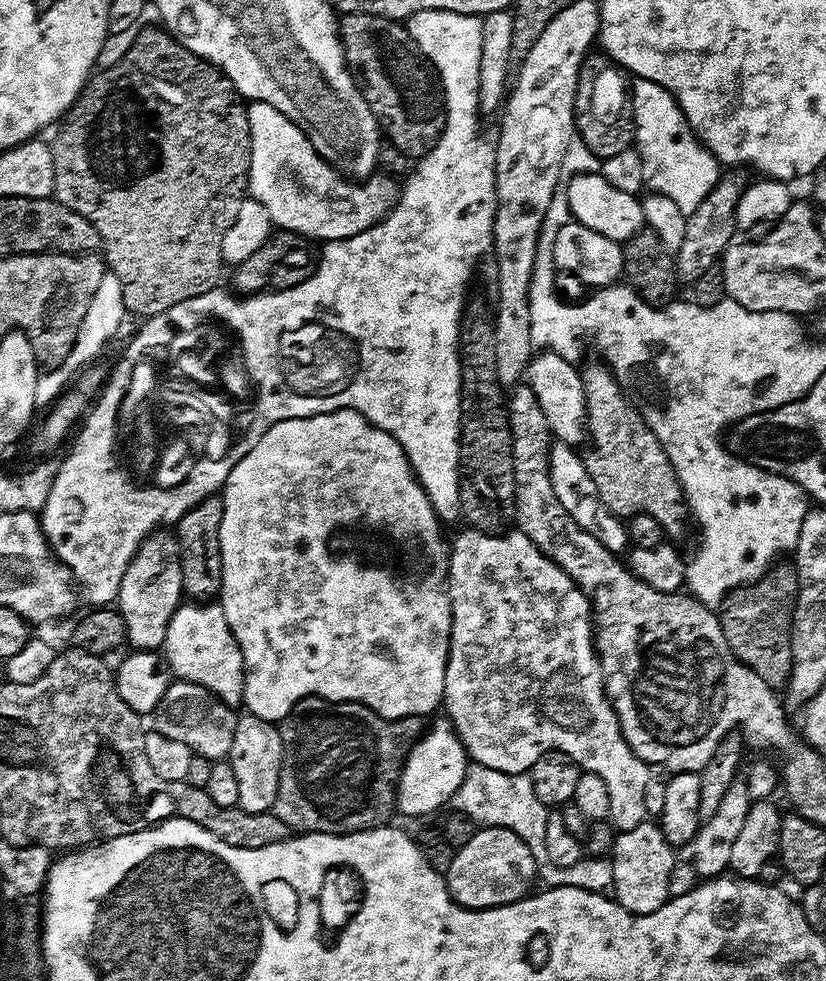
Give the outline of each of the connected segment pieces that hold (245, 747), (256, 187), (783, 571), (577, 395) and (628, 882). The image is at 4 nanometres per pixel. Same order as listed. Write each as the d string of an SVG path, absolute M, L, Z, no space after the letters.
M241 715L236 721L234 746L230 763L234 778L238 778L238 807L248 816L262 816L271 813L276 806L280 775L284 765L284 747L279 727L270 725L257 716Z
M255 102L249 103L246 109L252 139L247 191L251 199L257 200L263 206L277 229L307 236L312 242L349 240L370 230L375 224L381 224L392 213L401 193L401 189L398 184L396 188L394 181L383 180L380 174L376 174L363 182L349 182L317 154L306 133L297 124L290 122L286 114L274 110L274 106L269 104Z
M788 562L777 563L768 569L761 580L730 593L718 612L732 653L750 670L754 670L754 674L758 674L766 686L777 690L787 689L788 679L792 676L792 623L796 621L796 607L800 601L800 576L791 563L784 563Z
M545 351L537 355L526 369L526 384L536 395L538 406L542 406L542 414L548 423L548 431L559 443L569 446L580 446L585 443L588 427L588 411L586 410L586 396L584 394L584 379L581 369L571 360L562 359L557 352Z
M649 822L638 826L638 830L619 833L610 857L614 870L612 892L616 903L621 904L635 916L654 914L667 904L672 892L672 875L676 872L674 846L664 836L663 827Z

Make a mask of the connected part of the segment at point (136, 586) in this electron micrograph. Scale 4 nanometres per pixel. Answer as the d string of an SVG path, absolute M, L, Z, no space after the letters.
M157 530L144 541L122 578L118 611L125 618L127 643L136 650L163 649L172 615L185 599L180 541L168 530Z

